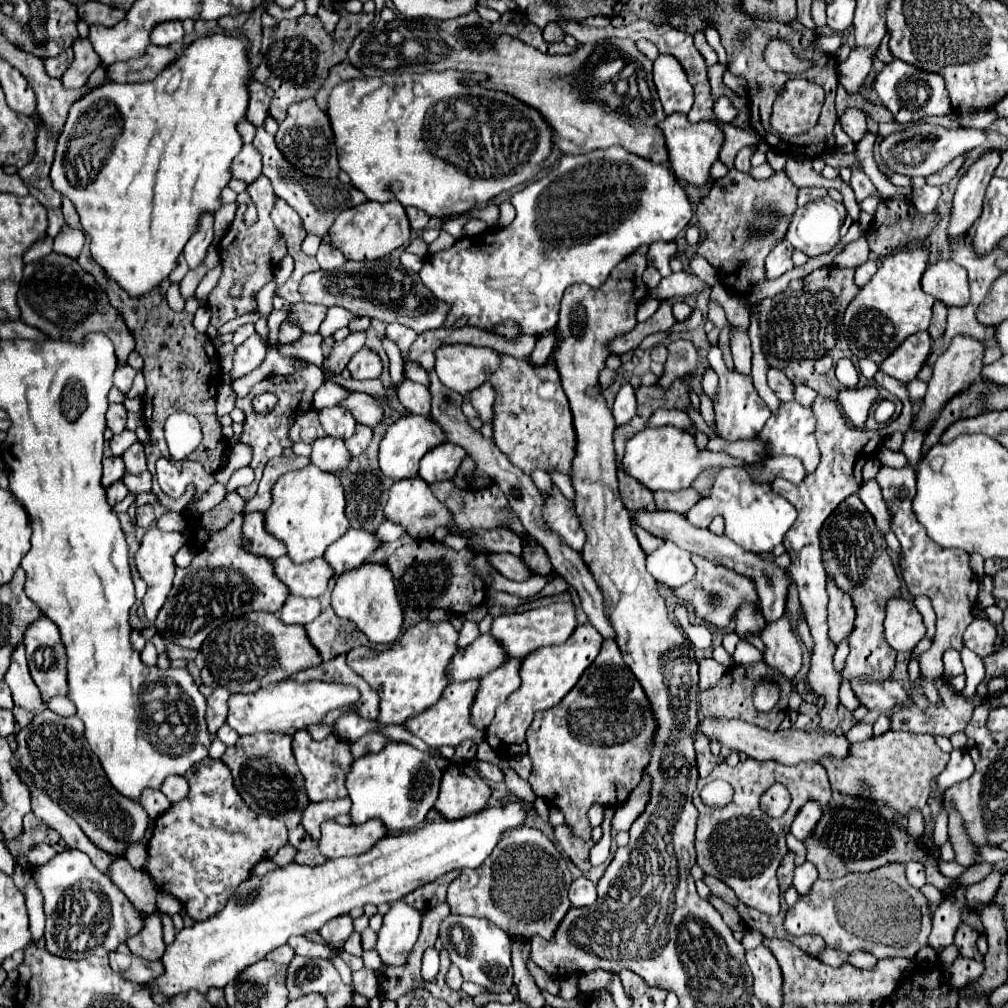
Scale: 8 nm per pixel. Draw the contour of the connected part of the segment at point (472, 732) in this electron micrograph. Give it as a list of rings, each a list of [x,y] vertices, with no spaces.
[[[472,682],[472,684],[448,684],[444,688],[444,694],[442,698],[428,710],[424,710],[422,714],[416,714],[416,716],[410,716],[402,726],[416,738],[424,740],[426,744],[434,746],[434,748],[440,748],[444,744],[452,744],[452,746],[458,746],[462,740],[466,738],[472,738],[476,742],[482,740],[482,732],[478,732],[476,728],[472,728],[470,724],[470,704],[472,704],[472,696],[476,694],[476,686],[478,682]]]

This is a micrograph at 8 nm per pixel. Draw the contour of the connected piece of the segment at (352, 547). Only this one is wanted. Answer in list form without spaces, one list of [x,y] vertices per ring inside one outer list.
[[[348,530],[328,552],[324,552],[324,560],[332,568],[334,576],[350,572],[358,568],[368,556],[376,552],[376,536],[364,530]]]

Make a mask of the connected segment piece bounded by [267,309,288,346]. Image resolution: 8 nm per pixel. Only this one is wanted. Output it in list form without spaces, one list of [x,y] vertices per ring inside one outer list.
[[[273,309],[267,320],[267,325],[269,328],[269,346],[276,346],[279,343],[279,327],[281,322],[283,322],[288,315],[288,310],[276,310]]]

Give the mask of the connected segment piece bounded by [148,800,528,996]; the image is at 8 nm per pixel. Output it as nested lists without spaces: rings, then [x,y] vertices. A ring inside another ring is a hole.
[[[512,800],[504,806],[480,810],[452,822],[442,820],[424,824],[414,832],[388,834],[368,852],[352,858],[326,860],[326,864],[314,868],[290,862],[266,876],[252,874],[236,888],[222,912],[204,922],[196,922],[190,928],[182,928],[176,934],[176,940],[162,956],[166,968],[164,976],[148,984],[148,988],[166,996],[190,990],[206,996],[210,988],[224,988],[240,974],[240,970],[286,944],[290,936],[318,932],[328,920],[348,914],[352,908],[402,900],[406,894],[422,884],[434,882],[450,870],[478,868],[508,830],[526,822],[526,816],[528,808],[520,800]]]

